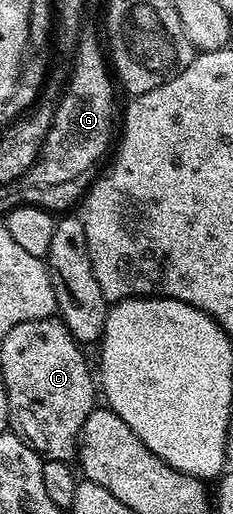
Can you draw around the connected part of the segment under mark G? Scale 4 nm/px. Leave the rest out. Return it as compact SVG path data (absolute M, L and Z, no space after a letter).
M92 16L86 17L84 21L82 21L81 38L77 41L75 53L77 53L77 59L75 59L73 62L73 75L71 75L69 78L69 87L66 88L65 95L62 96L61 102L59 98L59 101L56 103L53 111L53 123L47 132L45 142L41 146L41 155L39 155L37 158L37 163L30 168L33 171L33 182L37 183L38 186L58 186L59 184L67 184L67 180L75 180L75 176L79 176L80 174L89 174L90 171L92 171L92 166L104 156L105 149L107 149L109 146L109 141L111 141L112 138L114 141L115 138L115 130L113 134L113 84L115 86L115 82L111 77L110 67L107 65L107 54L103 49L102 35L97 35L97 22L92 18Z

